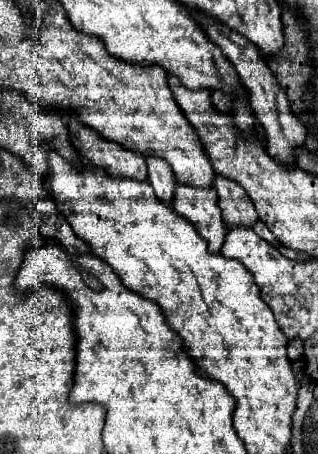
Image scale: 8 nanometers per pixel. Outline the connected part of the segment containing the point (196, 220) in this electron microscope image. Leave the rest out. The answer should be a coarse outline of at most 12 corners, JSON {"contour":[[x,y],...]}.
{"contour":[[177,184],[173,210],[219,252],[225,222],[217,192]]}

